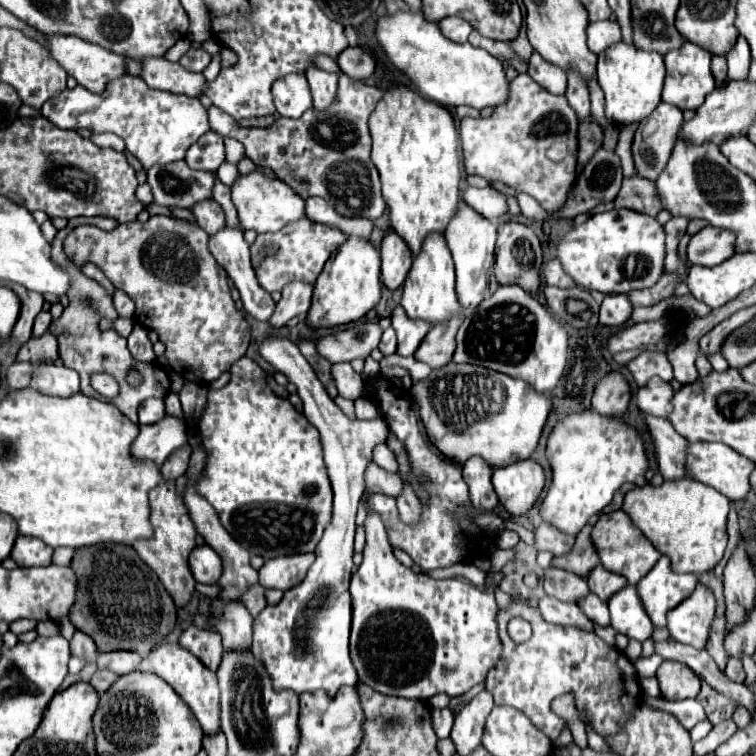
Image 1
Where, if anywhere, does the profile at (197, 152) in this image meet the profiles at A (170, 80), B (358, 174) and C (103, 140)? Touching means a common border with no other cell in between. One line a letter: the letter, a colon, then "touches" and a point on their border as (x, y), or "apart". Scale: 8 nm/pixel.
A: apart
B: touches (217, 133)
C: apart

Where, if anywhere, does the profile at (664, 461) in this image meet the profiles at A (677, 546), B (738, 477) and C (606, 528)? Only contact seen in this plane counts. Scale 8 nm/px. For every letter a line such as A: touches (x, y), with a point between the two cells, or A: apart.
A: touches (675, 478)
B: touches (684, 460)
C: apart

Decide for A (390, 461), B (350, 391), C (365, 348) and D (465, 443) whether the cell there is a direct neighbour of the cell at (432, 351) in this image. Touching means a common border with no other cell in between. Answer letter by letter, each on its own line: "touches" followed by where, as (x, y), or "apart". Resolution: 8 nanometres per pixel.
A: apart
B: apart
C: apart
D: touches (443, 366)

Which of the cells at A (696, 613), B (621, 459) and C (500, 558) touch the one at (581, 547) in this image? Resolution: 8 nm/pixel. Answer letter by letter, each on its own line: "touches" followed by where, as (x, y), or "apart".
A: apart
B: touches (581, 529)
C: apart

